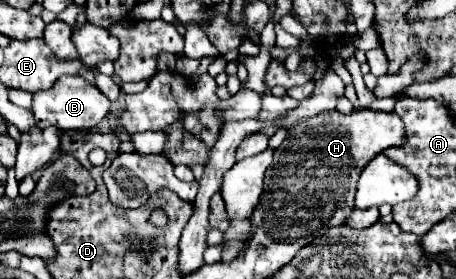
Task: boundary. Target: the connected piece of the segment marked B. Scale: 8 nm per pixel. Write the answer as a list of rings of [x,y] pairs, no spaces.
[[[61,76],[53,88],[33,94],[31,112],[39,128],[55,126],[59,130],[89,130],[95,128],[111,112],[111,100],[81,76]]]

